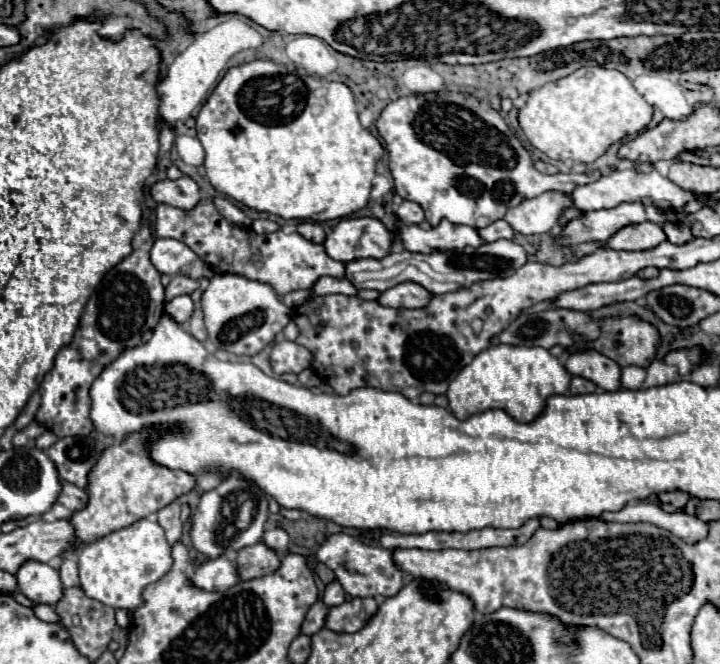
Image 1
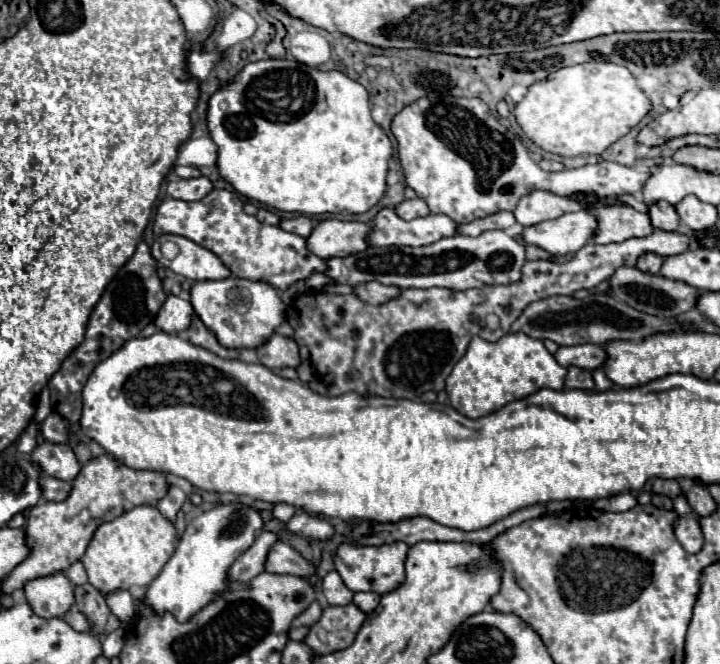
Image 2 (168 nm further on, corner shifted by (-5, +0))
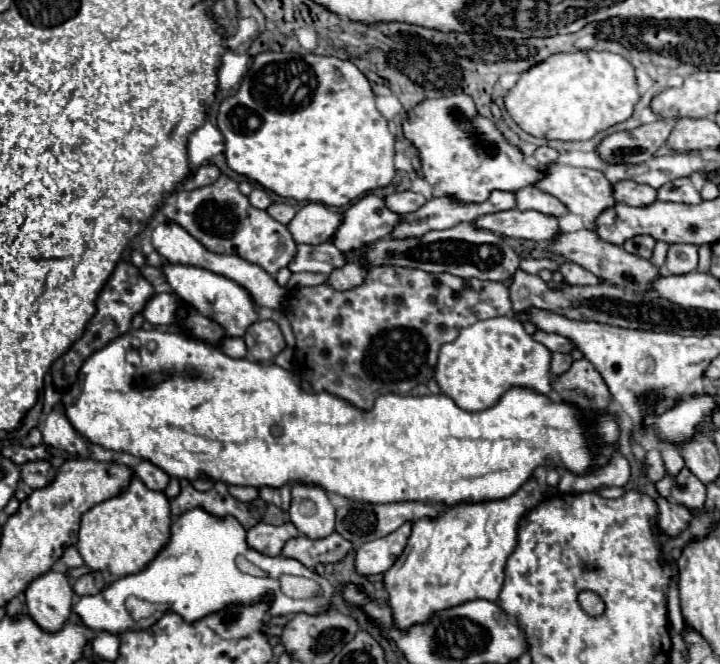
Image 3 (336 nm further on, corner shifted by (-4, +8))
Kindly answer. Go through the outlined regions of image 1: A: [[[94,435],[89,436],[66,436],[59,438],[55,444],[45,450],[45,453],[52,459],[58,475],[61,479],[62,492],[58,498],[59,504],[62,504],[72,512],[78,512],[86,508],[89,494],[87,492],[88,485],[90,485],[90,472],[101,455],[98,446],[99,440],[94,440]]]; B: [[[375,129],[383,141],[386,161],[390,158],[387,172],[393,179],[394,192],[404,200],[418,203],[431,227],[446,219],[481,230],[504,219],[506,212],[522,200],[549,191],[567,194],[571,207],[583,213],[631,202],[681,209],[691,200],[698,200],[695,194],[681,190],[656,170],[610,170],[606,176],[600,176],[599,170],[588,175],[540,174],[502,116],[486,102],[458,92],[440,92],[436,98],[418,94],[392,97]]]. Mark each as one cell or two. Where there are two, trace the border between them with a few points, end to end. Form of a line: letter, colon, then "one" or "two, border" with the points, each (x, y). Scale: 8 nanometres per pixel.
A: two, border (61, 481), (64, 480), (86, 489)
B: two, border (599, 175), (592, 181), (578, 185), (567, 194)

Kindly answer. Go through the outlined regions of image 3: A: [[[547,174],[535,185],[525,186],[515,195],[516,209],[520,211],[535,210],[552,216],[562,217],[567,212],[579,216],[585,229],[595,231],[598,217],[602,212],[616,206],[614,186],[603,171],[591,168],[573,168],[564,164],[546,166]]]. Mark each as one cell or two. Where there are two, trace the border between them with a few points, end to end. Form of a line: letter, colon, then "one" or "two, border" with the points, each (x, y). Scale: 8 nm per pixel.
A: two, border (535, 186), (557, 197), (568, 211)

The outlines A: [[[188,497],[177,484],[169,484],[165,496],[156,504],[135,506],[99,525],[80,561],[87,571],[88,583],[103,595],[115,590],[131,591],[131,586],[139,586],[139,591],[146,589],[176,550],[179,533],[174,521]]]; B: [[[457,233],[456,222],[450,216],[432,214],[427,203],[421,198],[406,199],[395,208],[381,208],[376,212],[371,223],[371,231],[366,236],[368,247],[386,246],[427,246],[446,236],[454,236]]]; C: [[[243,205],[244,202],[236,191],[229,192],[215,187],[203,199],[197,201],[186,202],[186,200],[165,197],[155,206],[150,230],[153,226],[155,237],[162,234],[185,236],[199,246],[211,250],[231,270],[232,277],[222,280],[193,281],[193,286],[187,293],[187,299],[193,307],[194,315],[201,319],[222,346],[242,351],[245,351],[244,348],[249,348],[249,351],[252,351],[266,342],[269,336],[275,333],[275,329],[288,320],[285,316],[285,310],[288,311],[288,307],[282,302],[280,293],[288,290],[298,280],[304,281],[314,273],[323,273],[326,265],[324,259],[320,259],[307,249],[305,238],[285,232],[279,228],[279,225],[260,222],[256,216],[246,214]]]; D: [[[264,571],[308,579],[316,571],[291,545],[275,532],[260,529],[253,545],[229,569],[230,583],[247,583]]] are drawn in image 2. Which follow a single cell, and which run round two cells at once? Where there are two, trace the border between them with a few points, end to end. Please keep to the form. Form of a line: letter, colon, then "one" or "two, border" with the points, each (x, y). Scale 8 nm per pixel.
A: two, border (153, 505), (163, 514), (173, 522)
B: two, border (394, 208), (394, 211), (405, 220), (430, 213)
C: two, border (232, 277), (264, 281), (280, 292)
D: two, border (279, 538), (268, 550), (264, 563), (265, 570)

